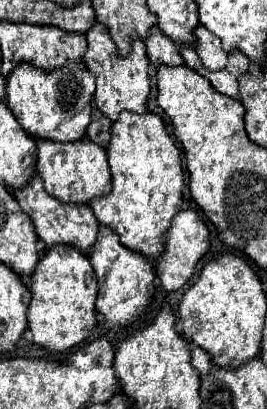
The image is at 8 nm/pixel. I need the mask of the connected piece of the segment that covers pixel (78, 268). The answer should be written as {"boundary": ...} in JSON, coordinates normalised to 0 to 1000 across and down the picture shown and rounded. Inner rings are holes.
{"boundary":[[[210,599],[142,638],[127,672],[112,677],[120,736],[105,751],[105,800],[120,809],[120,834],[187,858],[240,863],[315,834],[360,804],[360,677],[352,658],[315,619],[262,599]]]}

